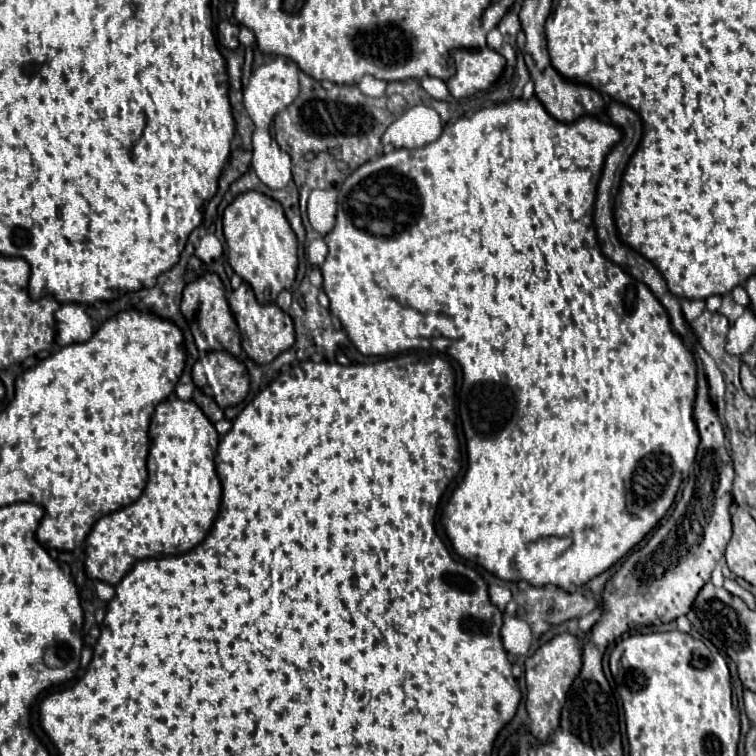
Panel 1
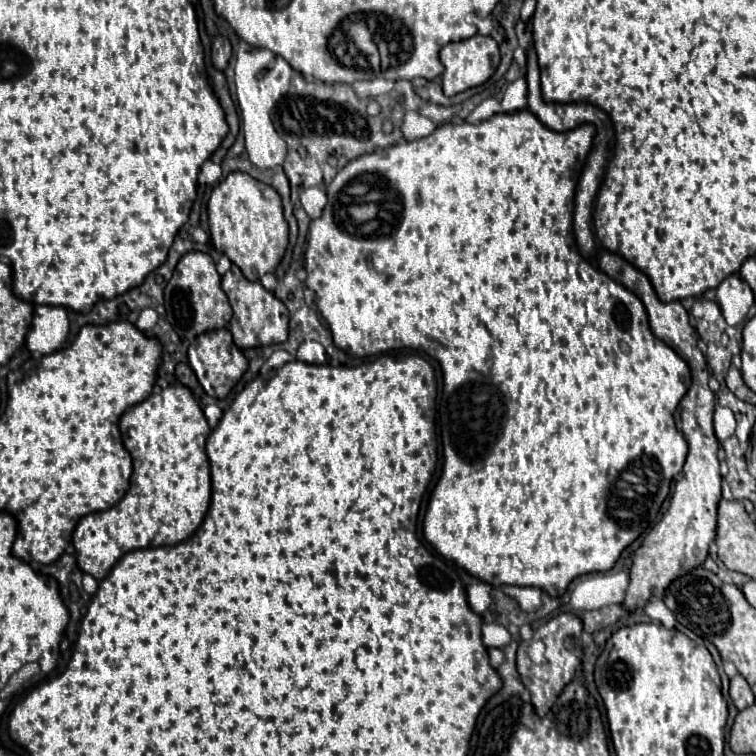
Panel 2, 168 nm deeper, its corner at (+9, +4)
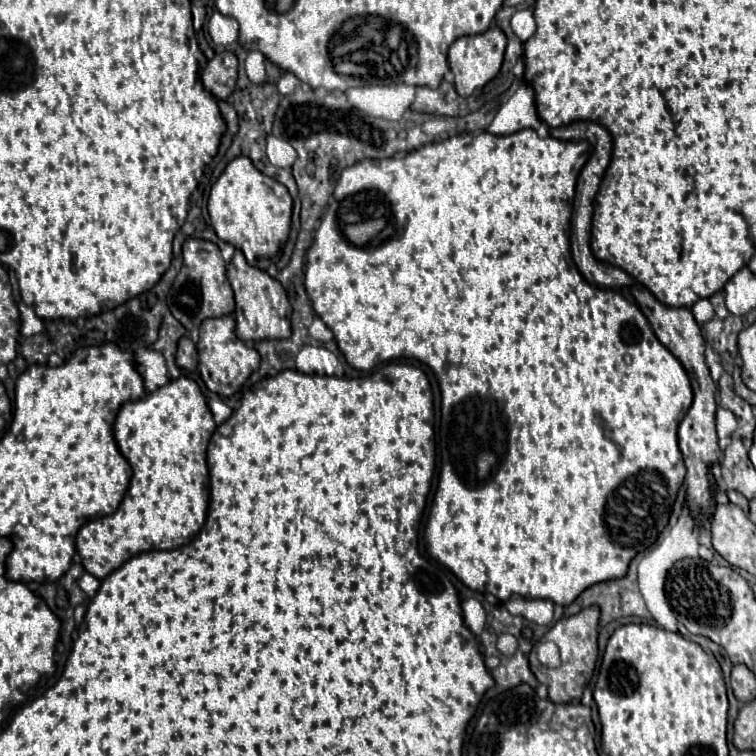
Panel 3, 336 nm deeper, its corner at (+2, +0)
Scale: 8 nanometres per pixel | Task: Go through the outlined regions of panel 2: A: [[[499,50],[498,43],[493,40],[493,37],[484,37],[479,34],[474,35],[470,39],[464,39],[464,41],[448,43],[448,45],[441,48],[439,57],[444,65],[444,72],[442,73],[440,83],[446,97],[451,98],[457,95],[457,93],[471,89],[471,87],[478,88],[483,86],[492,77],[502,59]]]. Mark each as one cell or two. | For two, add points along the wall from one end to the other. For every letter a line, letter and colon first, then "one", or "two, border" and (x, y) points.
A: one

